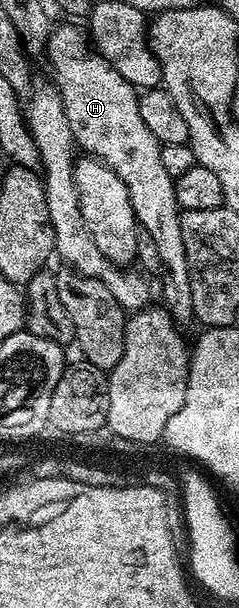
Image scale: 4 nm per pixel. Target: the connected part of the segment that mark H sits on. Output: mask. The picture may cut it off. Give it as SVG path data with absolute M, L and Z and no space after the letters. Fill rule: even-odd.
M63 21L54 26L48 38L46 61L51 62L53 82L59 88L73 129L76 148L90 158L98 159L129 189L129 205L133 205L135 222L153 237L163 266L162 306L180 329L196 322L193 313L193 289L189 281L189 261L185 257L185 237L181 237L181 208L175 192L175 180L161 165L163 147L141 121L140 92L109 61L93 50L89 35L82 26Z

